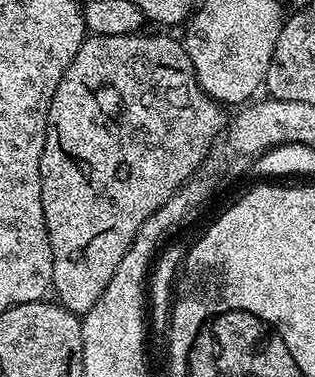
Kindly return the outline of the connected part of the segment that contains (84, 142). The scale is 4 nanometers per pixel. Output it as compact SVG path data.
M89 35L86 36L78 54L71 61L71 67L63 71L63 79L59 79L59 87L55 87L55 95L51 99L51 107L47 115L47 131L43 143L43 155L41 156L41 202L43 203L43 215L45 226L49 232L51 243L51 255L53 256L53 280L52 292L56 300L64 309L69 309L78 315L89 312L91 307L103 295L107 283L111 283L111 275L123 263L123 255L127 254L131 247L139 227L167 199L171 199L190 176L197 173L198 169L210 156L210 149L217 144L227 124L227 113L224 108L213 98L208 97L203 87L197 82L197 76L193 70L191 59L187 55L184 44L173 37L145 37L146 35Z

